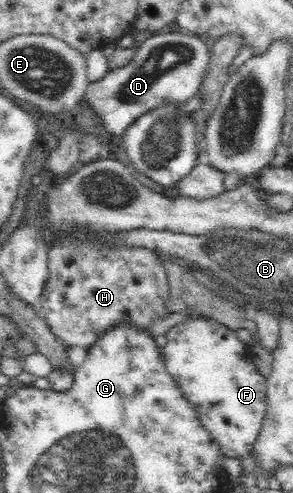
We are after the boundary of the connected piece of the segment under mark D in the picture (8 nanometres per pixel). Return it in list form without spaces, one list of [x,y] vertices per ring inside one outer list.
[[[183,31],[152,35],[137,49],[130,64],[119,69],[108,69],[102,78],[89,80],[80,104],[88,105],[112,137],[122,137],[135,118],[144,110],[160,104],[164,96],[184,103],[192,98],[204,78],[208,56],[209,50],[197,35]]]

